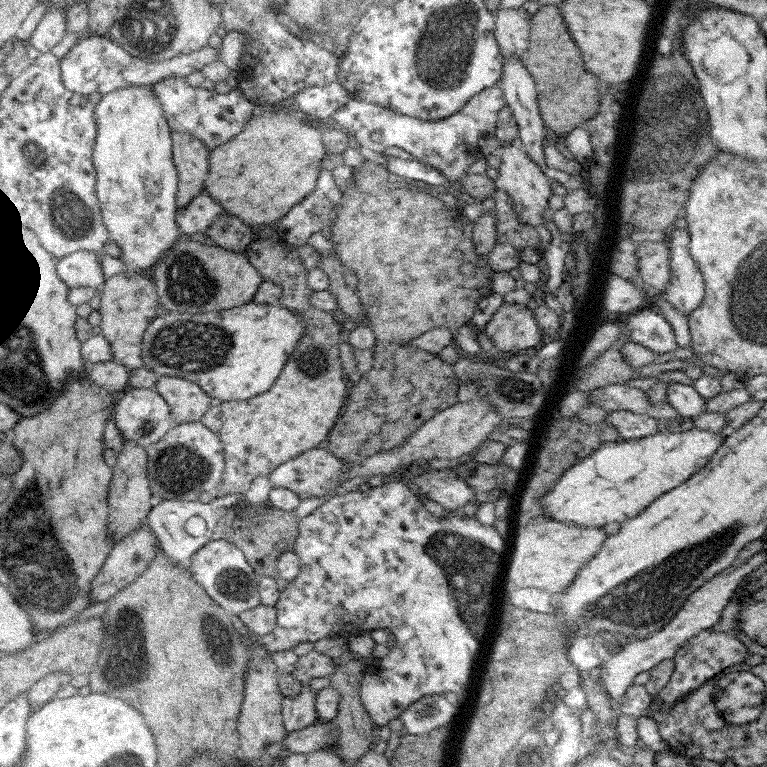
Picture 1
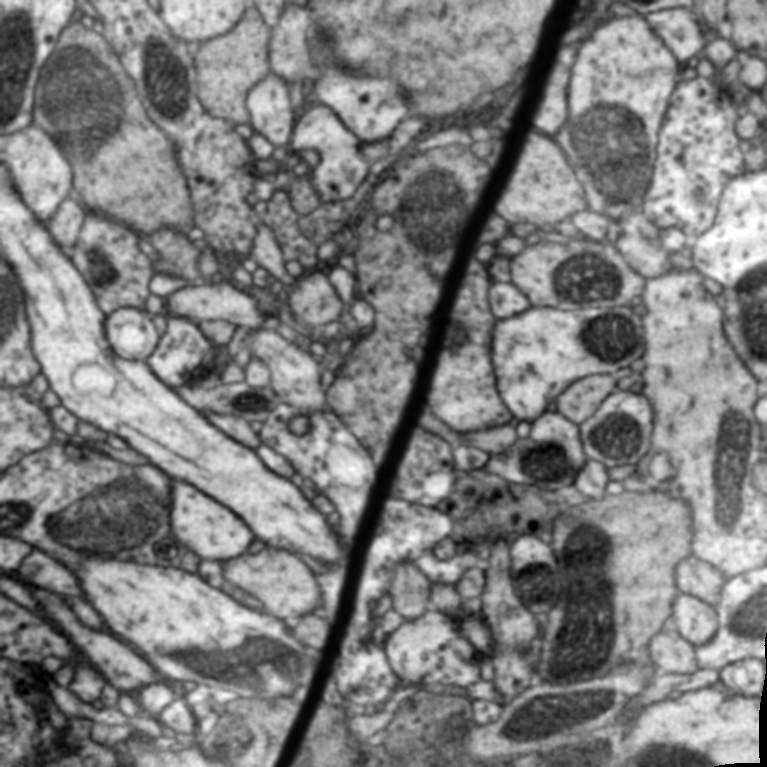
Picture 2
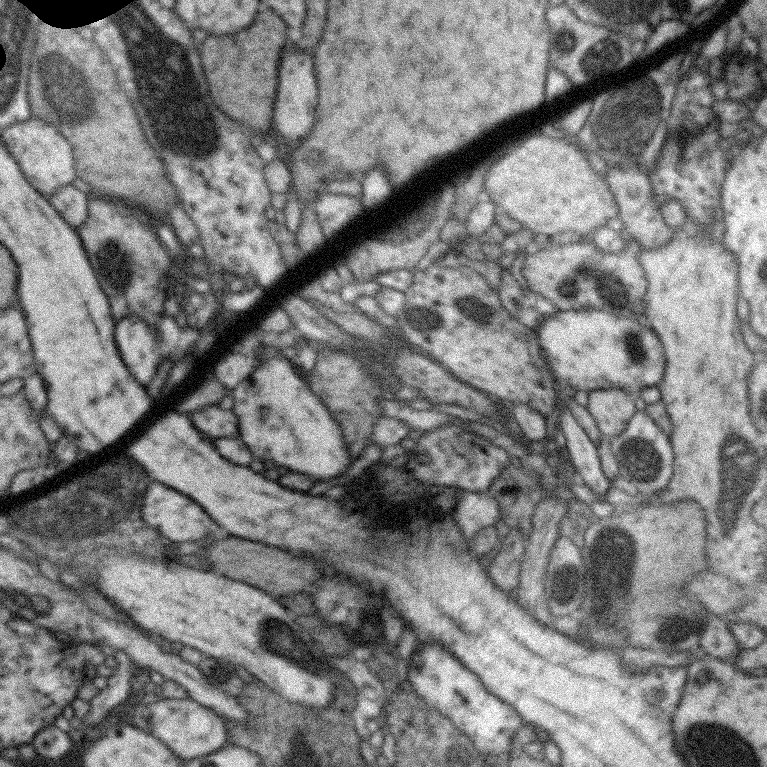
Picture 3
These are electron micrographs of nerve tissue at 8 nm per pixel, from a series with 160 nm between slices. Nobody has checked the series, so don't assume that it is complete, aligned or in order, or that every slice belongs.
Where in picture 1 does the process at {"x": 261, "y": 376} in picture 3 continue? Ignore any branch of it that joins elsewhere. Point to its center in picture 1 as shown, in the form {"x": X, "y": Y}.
{"x": 457, "y": 599}

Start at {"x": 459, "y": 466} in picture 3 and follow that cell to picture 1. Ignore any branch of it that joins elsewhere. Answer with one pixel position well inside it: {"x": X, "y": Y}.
{"x": 317, "y": 474}

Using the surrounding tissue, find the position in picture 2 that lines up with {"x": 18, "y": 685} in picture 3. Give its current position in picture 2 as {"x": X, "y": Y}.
{"x": 36, "y": 732}

